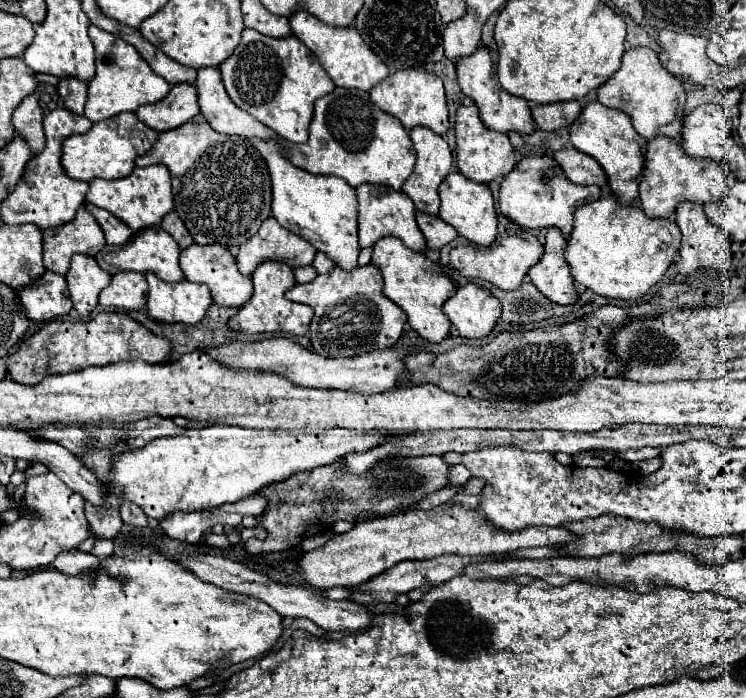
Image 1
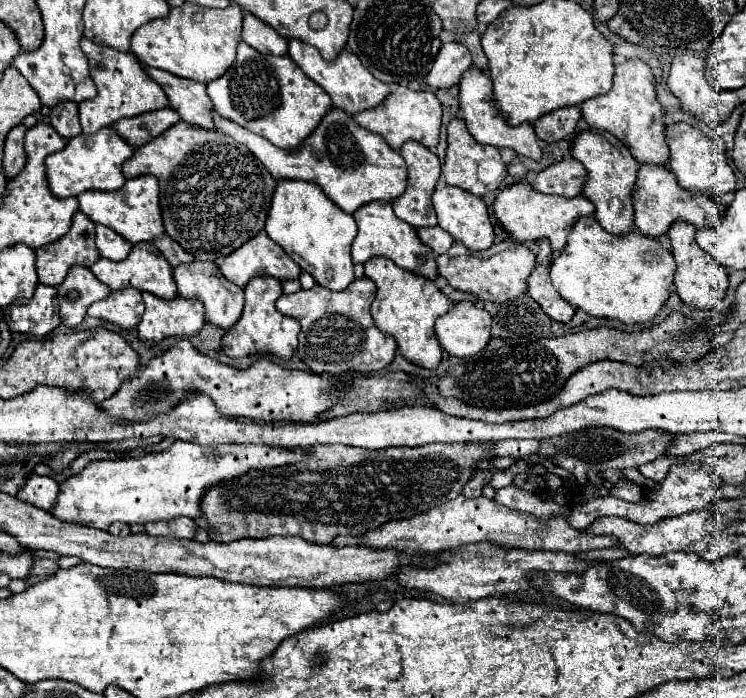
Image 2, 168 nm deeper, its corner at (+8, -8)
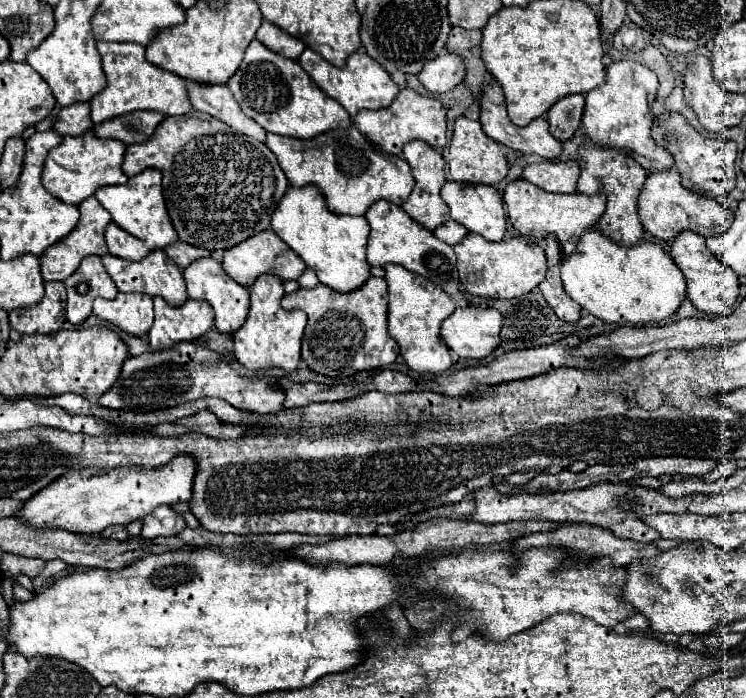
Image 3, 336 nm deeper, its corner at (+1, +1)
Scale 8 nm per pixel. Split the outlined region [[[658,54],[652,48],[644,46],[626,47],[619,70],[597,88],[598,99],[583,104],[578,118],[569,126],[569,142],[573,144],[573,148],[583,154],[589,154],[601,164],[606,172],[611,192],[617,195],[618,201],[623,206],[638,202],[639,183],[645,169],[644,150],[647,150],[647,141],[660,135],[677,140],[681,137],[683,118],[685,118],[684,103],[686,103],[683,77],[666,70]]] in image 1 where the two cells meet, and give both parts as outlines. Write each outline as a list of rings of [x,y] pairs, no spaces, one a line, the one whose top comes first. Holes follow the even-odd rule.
[[[644,46],[626,47],[619,70],[597,88],[597,100],[628,114],[636,132],[647,141],[660,135],[680,140],[686,103],[683,77],[666,70],[658,54]]]
[[[599,100],[583,104],[583,108],[569,126],[569,142],[573,148],[583,154],[589,154],[601,164],[611,192],[617,195],[618,201],[623,206],[638,202],[639,183],[645,169],[645,151],[647,140],[642,138],[634,129],[628,114],[603,106]]]

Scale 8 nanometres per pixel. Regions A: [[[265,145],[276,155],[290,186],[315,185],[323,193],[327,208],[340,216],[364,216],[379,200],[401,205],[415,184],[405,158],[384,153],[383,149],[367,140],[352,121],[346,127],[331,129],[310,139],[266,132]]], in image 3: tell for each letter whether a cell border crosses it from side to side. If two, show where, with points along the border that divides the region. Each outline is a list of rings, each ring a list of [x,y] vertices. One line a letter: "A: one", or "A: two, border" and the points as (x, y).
A: one

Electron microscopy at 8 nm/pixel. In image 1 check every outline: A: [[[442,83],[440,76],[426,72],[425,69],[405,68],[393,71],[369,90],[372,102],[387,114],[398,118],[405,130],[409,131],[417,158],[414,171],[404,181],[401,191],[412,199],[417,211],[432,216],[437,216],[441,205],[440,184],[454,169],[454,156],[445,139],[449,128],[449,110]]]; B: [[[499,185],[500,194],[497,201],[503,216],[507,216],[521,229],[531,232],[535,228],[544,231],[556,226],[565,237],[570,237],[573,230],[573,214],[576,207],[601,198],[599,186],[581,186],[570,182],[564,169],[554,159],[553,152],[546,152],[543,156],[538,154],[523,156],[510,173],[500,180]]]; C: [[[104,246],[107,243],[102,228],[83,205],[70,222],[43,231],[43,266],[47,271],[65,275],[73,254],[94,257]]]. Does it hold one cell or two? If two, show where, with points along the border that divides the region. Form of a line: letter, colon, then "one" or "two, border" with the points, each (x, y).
A: two, border (408, 130), (415, 125), (424, 125), (437, 134), (444, 136)
B: one
C: one

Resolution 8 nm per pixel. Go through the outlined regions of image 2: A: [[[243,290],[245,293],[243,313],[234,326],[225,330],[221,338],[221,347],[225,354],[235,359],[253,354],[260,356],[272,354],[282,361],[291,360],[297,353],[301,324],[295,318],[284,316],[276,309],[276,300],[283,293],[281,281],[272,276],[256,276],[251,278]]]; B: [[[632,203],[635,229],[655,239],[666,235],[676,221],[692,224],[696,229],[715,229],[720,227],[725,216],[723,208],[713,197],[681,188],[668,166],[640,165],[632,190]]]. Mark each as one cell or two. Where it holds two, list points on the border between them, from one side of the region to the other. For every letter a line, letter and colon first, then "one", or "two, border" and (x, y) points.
A: one
B: one

